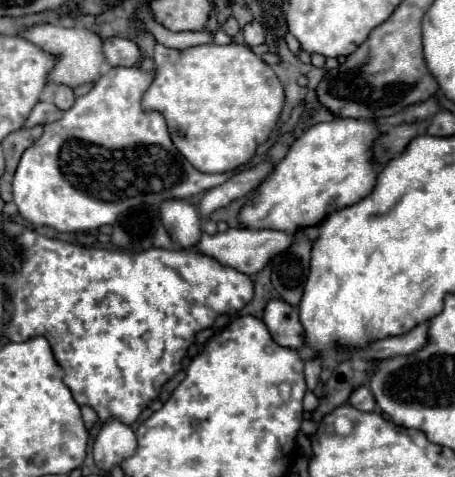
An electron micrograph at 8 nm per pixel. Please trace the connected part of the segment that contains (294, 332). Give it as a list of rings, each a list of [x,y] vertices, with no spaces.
[[[270,301],[264,309],[264,323],[278,345],[296,351],[306,345],[304,327],[298,319],[298,309],[288,305],[286,301]]]

